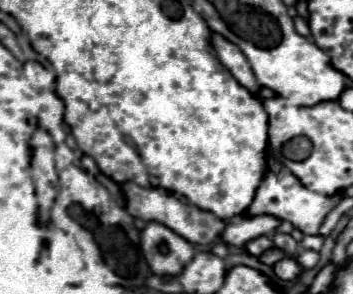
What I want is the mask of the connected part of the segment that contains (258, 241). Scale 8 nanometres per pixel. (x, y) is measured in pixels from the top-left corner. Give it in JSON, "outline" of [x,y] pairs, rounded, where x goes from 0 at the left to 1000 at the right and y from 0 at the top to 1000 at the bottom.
{"outline":[[[734,803],[734,810],[722,810],[722,816],[711,816],[711,823],[694,830],[700,857],[717,864],[717,871],[734,871],[739,857],[751,857],[751,850],[768,844],[768,837],[773,837],[773,823],[768,823],[768,810],[756,810],[756,803]]]}

